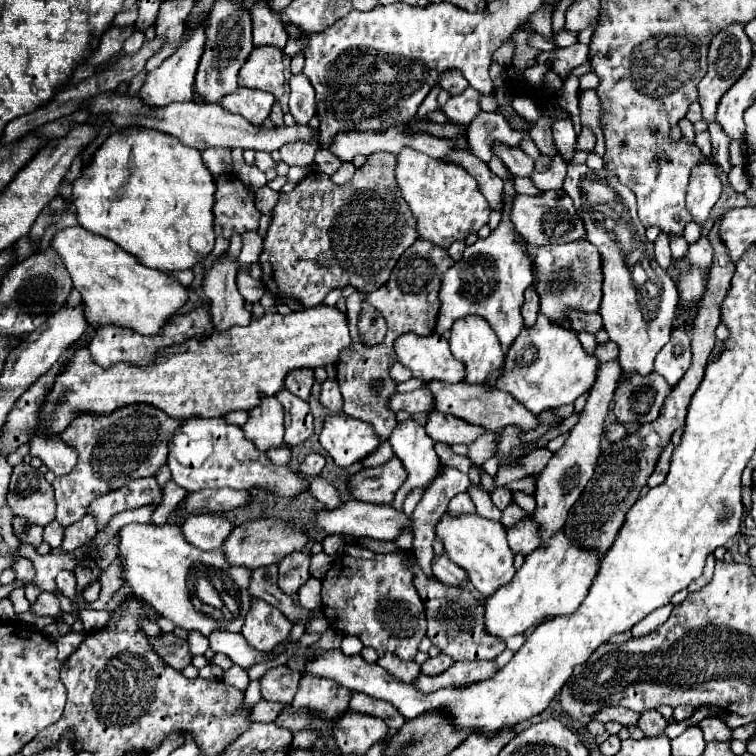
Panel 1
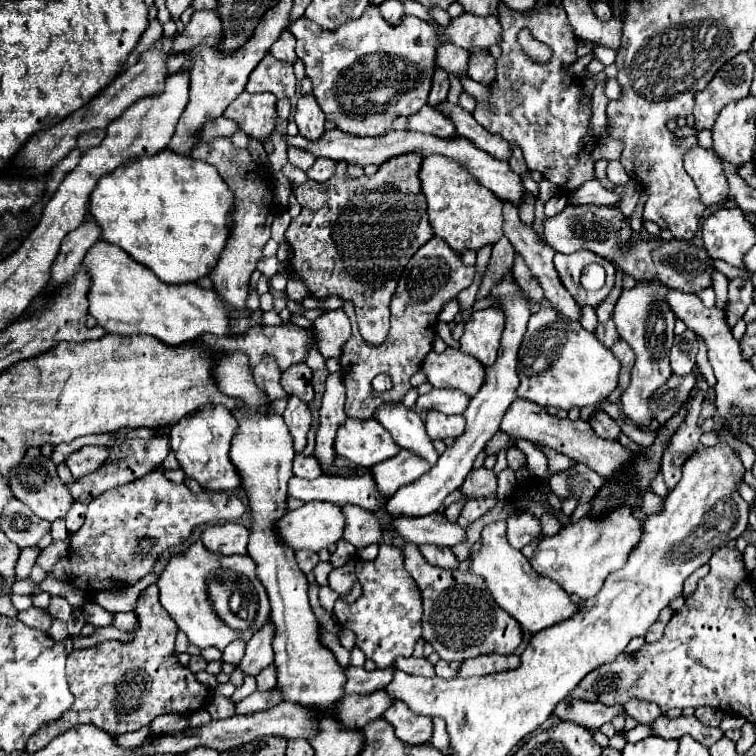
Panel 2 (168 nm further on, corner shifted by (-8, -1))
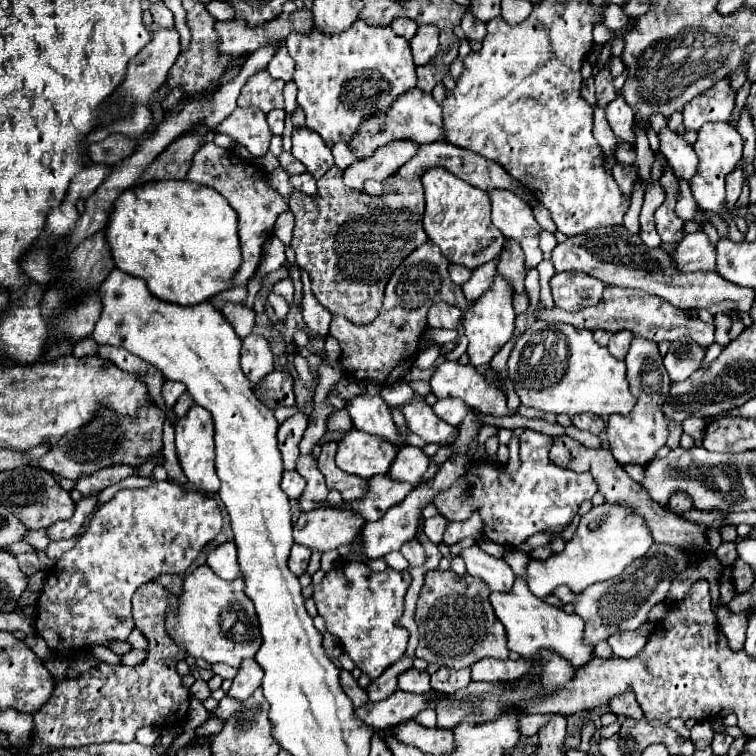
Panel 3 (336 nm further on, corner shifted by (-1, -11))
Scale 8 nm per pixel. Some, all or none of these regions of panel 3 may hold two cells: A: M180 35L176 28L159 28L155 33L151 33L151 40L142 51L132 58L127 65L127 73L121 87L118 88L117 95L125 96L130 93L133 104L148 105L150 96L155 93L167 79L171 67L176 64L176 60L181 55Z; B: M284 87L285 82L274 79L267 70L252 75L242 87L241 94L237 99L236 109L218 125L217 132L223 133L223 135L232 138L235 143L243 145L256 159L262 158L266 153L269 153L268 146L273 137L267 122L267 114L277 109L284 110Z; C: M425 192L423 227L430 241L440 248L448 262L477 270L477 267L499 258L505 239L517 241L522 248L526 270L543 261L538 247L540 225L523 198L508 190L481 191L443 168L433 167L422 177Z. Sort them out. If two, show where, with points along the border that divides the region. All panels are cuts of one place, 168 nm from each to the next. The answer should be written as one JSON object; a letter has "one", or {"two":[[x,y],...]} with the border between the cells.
{"A":"one","B":{"two":[[236,106],[246,107],[251,105],[267,113]]},"C":{"two":[[488,192],[491,222],[507,237]]}}

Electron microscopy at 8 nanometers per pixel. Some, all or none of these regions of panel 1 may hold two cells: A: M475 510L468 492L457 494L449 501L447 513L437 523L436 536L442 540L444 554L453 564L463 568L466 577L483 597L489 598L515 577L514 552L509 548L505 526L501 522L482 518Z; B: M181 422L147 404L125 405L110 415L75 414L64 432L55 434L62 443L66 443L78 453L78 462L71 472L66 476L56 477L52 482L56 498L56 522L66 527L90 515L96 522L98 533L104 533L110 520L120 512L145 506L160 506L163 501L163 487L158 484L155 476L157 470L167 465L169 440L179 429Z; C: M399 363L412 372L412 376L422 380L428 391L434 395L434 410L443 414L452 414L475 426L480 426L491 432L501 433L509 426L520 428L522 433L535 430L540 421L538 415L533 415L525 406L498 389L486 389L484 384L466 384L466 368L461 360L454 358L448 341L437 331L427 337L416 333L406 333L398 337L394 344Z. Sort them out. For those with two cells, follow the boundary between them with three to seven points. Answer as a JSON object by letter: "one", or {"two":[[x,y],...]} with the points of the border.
{"A":{"two":[[447,513],[452,516],[462,513],[474,513]]},"B":{"two":[[154,477],[149,475],[132,479],[115,489],[110,489],[88,506],[86,514]]},"C":{"two":[[464,381],[451,383],[430,380],[425,384]]}}

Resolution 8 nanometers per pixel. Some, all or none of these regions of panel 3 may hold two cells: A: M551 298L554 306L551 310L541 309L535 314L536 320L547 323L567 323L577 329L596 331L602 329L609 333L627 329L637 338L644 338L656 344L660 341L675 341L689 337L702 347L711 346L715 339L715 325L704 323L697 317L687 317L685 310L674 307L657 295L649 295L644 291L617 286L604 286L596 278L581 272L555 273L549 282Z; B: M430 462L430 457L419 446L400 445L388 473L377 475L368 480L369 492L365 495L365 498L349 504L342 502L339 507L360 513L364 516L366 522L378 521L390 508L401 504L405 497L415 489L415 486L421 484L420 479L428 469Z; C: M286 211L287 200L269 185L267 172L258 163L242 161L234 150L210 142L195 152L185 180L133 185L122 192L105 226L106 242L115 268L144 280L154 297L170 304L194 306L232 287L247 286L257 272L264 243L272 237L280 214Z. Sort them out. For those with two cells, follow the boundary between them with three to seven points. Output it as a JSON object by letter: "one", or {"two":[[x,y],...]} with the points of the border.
{"A":{"two":[[605,286],[601,298],[590,306],[576,311],[568,311],[554,306]]},"B":{"two":[[386,474],[392,478],[405,480],[414,486]]},"C":{"two":[[185,180],[212,187],[236,214],[241,262],[232,279],[234,286]]}}

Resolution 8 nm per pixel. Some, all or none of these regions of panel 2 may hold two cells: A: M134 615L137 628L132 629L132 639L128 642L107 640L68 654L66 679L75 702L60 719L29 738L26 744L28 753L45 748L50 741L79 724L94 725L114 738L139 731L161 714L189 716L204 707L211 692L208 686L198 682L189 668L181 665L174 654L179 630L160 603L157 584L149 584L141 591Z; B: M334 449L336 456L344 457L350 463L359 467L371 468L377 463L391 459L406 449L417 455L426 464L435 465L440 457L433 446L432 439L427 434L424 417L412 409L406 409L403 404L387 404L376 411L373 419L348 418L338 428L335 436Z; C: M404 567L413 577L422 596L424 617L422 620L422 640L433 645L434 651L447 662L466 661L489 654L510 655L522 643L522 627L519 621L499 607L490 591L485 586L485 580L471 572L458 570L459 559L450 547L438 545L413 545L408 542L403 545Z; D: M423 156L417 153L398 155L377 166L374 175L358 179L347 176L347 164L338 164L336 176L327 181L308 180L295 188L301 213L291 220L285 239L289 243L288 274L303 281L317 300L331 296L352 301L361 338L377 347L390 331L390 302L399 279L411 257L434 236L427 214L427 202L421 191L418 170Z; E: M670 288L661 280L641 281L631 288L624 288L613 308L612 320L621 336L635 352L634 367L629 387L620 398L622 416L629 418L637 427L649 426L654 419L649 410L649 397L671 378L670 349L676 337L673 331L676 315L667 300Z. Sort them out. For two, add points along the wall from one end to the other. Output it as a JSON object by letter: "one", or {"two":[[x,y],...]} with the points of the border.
{"A":"one","B":{"two":[[373,418],[386,429],[392,440],[402,449]]},"C":{"two":[[419,546],[421,555],[434,567],[450,571],[457,570]]},"D":"one","E":"one"}

